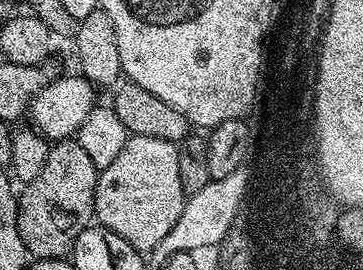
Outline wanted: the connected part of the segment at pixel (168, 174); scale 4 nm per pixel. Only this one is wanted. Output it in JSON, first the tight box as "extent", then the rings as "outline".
{"extent":[94,136,185,251],"outline":[[[128,136],[125,147],[113,158],[109,167],[99,170],[97,191],[95,192],[94,220],[103,228],[121,235],[125,243],[140,251],[150,251],[156,247],[169,231],[176,227],[182,217],[185,194],[181,183],[181,167],[179,151],[174,141],[165,139],[149,139],[148,137]]]}

